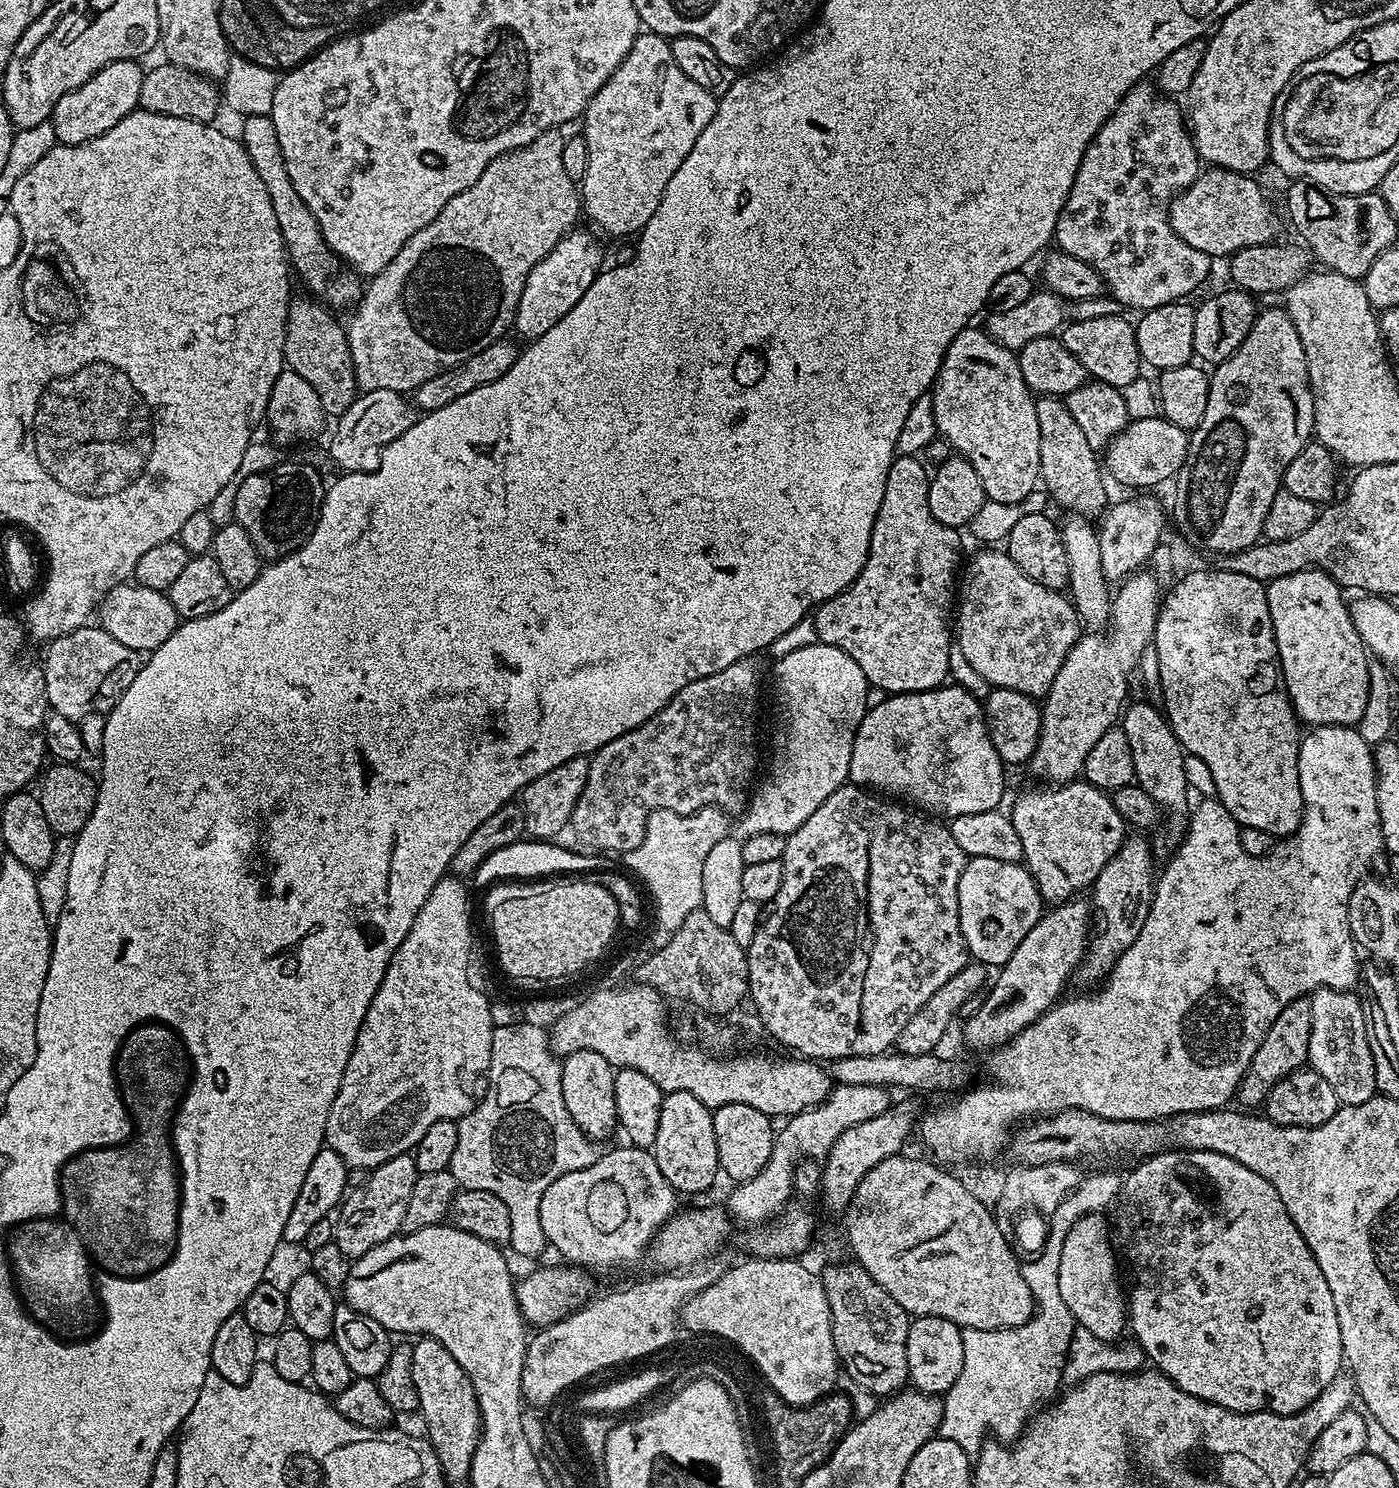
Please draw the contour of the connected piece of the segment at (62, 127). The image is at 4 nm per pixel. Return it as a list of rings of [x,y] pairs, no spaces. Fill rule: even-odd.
[[[119,60],[110,62],[98,74],[94,74],[82,86],[62,94],[58,98],[58,106],[54,106],[51,123],[54,134],[61,144],[81,144],[90,142],[90,138],[98,138],[98,134],[106,134],[110,126],[118,126],[126,114],[140,108],[142,94],[143,67],[134,60]]]

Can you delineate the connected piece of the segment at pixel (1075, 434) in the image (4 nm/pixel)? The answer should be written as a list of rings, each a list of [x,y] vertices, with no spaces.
[[[1037,395],[1036,413],[1042,488],[1055,503],[1057,500],[1062,507],[1068,508],[1064,510],[1069,513],[1085,518],[1099,517],[1109,500],[1108,492],[1104,489],[1106,476],[1102,471],[1097,449],[1092,448],[1090,442],[1086,442],[1082,426],[1074,422],[1074,414],[1070,414],[1067,403],[1061,397]]]

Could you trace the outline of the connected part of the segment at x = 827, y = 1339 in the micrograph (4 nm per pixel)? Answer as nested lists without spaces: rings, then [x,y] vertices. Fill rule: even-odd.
[[[747,1258],[729,1267],[706,1290],[691,1296],[684,1306],[682,1324],[692,1334],[707,1334],[728,1340],[754,1365],[768,1387],[773,1388],[786,1404],[803,1406],[824,1399],[836,1387],[838,1361],[830,1302],[826,1302],[824,1281],[800,1260]]]

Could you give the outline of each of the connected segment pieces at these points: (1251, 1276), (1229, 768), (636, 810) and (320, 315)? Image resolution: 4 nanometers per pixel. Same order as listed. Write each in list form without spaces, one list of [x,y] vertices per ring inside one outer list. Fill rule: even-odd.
[[[1165,1150],[1139,1161],[1135,1167],[1128,1177],[1123,1177],[1122,1191],[1115,1205],[1114,1244],[1122,1253],[1123,1263],[1125,1260],[1132,1264],[1132,1289],[1129,1287],[1126,1292],[1127,1327],[1136,1335],[1133,1336],[1135,1343],[1139,1344],[1145,1357],[1156,1363],[1153,1364],[1155,1371],[1170,1378],[1179,1388],[1186,1390],[1186,1394],[1214,1402],[1226,1410],[1294,1416],[1298,1410],[1310,1406],[1310,1402],[1314,1402],[1314,1398],[1318,1398],[1345,1367],[1342,1330],[1338,1326],[1338,1309],[1334,1306],[1330,1285],[1326,1283],[1310,1246],[1306,1246],[1302,1234],[1298,1234],[1298,1226],[1294,1226],[1290,1214],[1286,1214],[1286,1206],[1282,1206],[1278,1190],[1274,1190],[1262,1174],[1254,1174],[1254,1170],[1242,1166],[1242,1162],[1234,1162],[1234,1158],[1226,1158],[1226,1154],[1214,1154],[1210,1150]]]
[[[1223,570],[1188,572],[1169,592],[1167,589],[1163,593],[1156,633],[1152,635],[1152,644],[1158,654],[1158,674],[1162,678],[1162,694],[1164,695],[1162,711],[1167,716],[1168,724],[1174,730],[1178,742],[1184,747],[1185,753],[1189,757],[1197,756],[1204,763],[1204,768],[1208,771],[1213,786],[1216,787],[1215,799],[1220,800],[1222,806],[1226,806],[1226,810],[1230,810],[1230,814],[1241,828],[1266,830],[1266,834],[1270,834],[1273,838],[1292,835],[1298,830],[1304,813],[1302,786],[1298,774],[1298,750],[1300,749],[1302,724],[1296,711],[1292,709],[1288,692],[1284,689],[1284,678],[1280,674],[1280,658],[1276,654],[1274,626],[1270,622],[1267,587],[1254,578],[1246,578],[1246,574],[1234,574]]]
[[[752,658],[739,660],[726,666],[726,670],[718,670],[718,674],[710,674],[706,678],[698,678],[682,686],[682,690],[678,690],[678,694],[674,694],[670,702],[666,702],[666,706],[662,706],[662,710],[654,714],[654,718],[642,722],[642,726],[614,738],[614,742],[606,742],[606,746],[591,753],[588,761],[590,774],[586,778],[586,790],[582,790],[582,798],[578,798],[574,806],[570,825],[571,831],[576,831],[576,836],[582,843],[589,844],[592,847],[589,849],[599,850],[604,854],[615,854],[614,852],[623,854],[642,846],[642,838],[646,834],[646,822],[652,812],[674,810],[678,814],[694,814],[703,808],[721,808],[725,814],[739,814],[744,811],[750,789],[754,784],[752,775],[756,772],[756,711],[760,708],[760,668],[755,664],[756,662]]]
[[[293,295],[288,304],[288,325],[284,335],[284,363],[291,371],[302,374],[310,386],[314,386],[314,394],[318,394],[318,402],[322,402],[322,410],[325,417],[338,418],[356,401],[358,389],[356,387],[356,375],[354,374],[354,362],[350,358],[350,346],[348,345],[348,333],[343,323],[339,324],[332,315],[333,309],[329,305],[313,298],[311,295]]]

